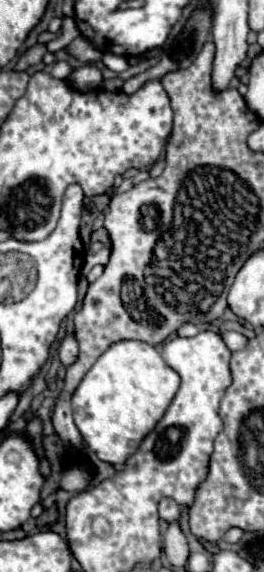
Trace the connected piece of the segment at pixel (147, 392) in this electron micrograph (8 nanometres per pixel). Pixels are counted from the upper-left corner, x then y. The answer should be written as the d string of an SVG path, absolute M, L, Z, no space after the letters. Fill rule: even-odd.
M119 341L111 345L87 371L81 385L73 395L73 417L75 425L87 443L87 447L105 463L125 463L127 457L139 447L143 437L157 425L167 411L179 389L179 375L163 361L159 351L143 341Z

